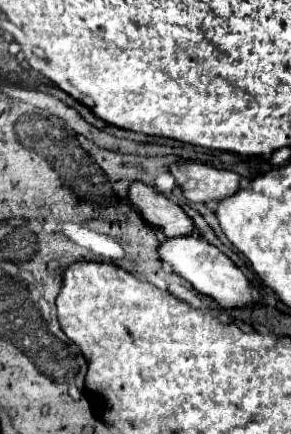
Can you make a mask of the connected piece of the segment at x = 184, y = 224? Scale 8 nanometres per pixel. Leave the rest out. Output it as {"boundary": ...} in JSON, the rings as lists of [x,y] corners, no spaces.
{"boundary":[[[143,182],[131,184],[129,200],[149,226],[163,230],[165,238],[179,238],[179,236],[195,234],[195,224],[183,212],[183,208],[171,202],[167,196],[153,190],[151,186]]]}

